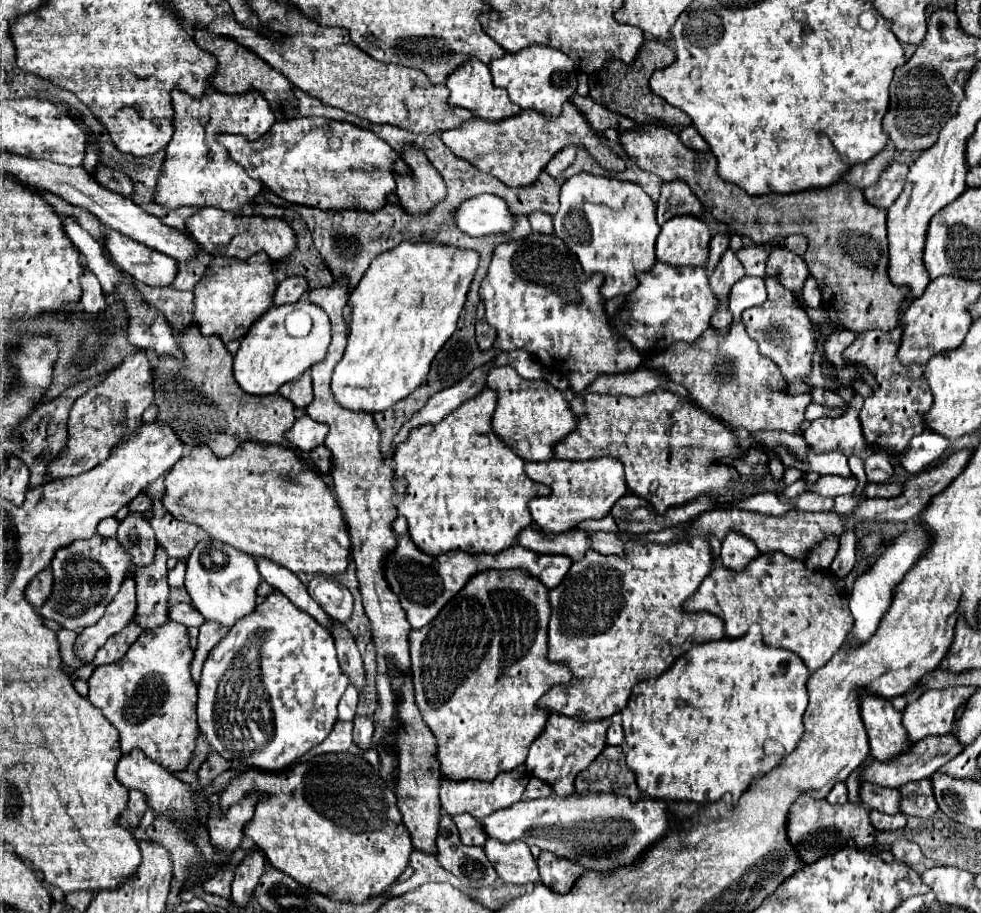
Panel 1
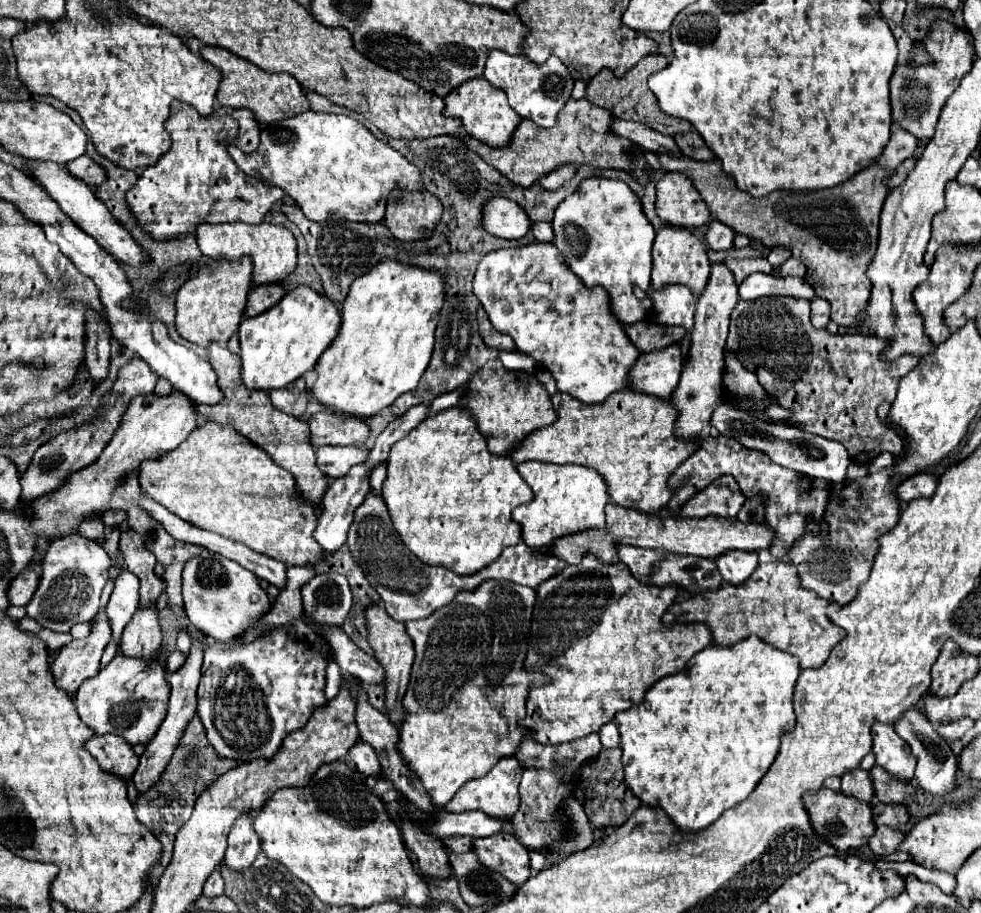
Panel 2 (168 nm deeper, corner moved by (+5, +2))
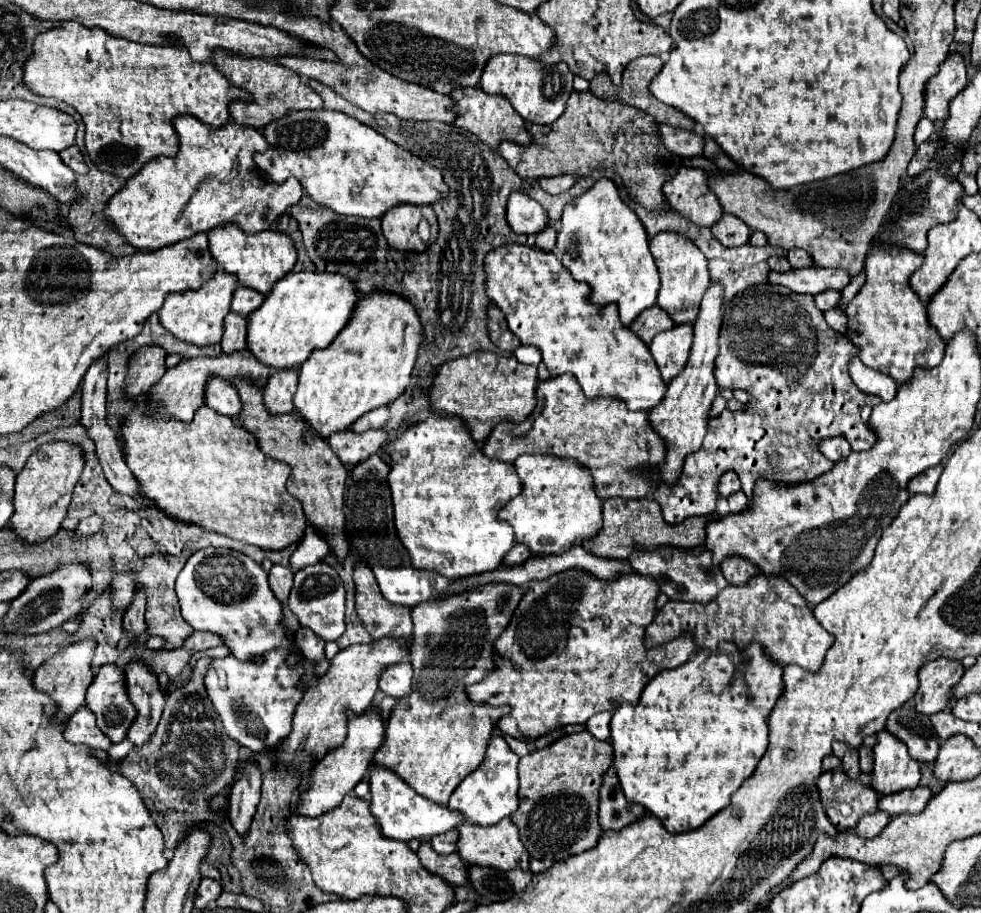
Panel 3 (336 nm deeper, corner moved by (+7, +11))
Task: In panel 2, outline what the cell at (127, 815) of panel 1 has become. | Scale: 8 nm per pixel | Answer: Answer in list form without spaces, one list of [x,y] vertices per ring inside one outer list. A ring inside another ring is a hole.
[[[196,640],[192,644],[190,656],[186,658],[184,666],[168,676],[168,684],[170,684],[172,692],[170,692],[170,702],[168,702],[166,718],[160,724],[156,736],[146,744],[146,750],[140,756],[140,766],[136,768],[136,772],[132,776],[138,792],[146,792],[160,778],[160,774],[164,772],[166,764],[170,762],[170,756],[172,756],[172,752],[174,752],[174,748],[176,748],[176,744],[178,744],[178,740],[180,740],[186,724],[194,716],[194,712],[196,712],[196,690],[198,690],[198,682],[200,682],[200,668],[202,668],[202,644],[200,644],[200,640]]]

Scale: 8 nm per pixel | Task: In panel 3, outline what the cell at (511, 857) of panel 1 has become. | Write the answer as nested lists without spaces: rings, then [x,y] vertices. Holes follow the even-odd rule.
[[[502,819],[500,823],[490,825],[490,827],[482,827],[482,825],[474,825],[474,823],[460,825],[458,853],[468,863],[476,863],[482,867],[496,867],[502,871],[510,871],[510,869],[528,871],[528,863],[530,863],[528,851],[520,841],[518,827],[510,819]]]

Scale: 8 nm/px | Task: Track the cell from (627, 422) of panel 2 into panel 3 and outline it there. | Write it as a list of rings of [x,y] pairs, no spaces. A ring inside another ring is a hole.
[[[558,375],[538,383],[536,411],[522,423],[500,423],[494,427],[482,451],[490,459],[514,463],[524,453],[552,453],[570,457],[592,471],[600,499],[646,499],[656,489],[660,465],[666,459],[664,439],[652,429],[646,411],[626,411],[612,397],[588,399],[574,375]]]

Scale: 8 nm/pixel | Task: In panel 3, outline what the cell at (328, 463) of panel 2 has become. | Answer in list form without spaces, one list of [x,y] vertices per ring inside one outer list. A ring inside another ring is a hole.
[[[372,429],[366,433],[340,431],[328,437],[330,449],[344,465],[356,465],[368,459],[368,455],[378,453],[386,441],[388,441],[388,433],[384,429]]]

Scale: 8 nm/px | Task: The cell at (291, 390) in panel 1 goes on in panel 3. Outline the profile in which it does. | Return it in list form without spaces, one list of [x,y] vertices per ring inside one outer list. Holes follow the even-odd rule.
[[[272,371],[268,383],[264,387],[264,403],[268,411],[278,413],[292,413],[294,411],[294,393],[298,385],[298,371]]]

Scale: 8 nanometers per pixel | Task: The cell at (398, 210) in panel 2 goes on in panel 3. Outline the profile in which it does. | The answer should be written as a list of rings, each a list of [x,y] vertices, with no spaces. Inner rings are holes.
[[[424,205],[424,207],[392,207],[390,211],[386,211],[386,215],[382,217],[382,231],[388,239],[388,243],[396,249],[404,249],[404,251],[424,251],[428,245],[432,245],[436,241],[436,235],[438,235],[438,219],[436,219],[436,213],[430,205]],[[394,209],[400,209],[404,211],[404,215],[398,215],[394,217],[392,211]],[[426,217],[430,221],[430,239],[424,241],[420,235],[418,235],[418,223],[420,219]]]

